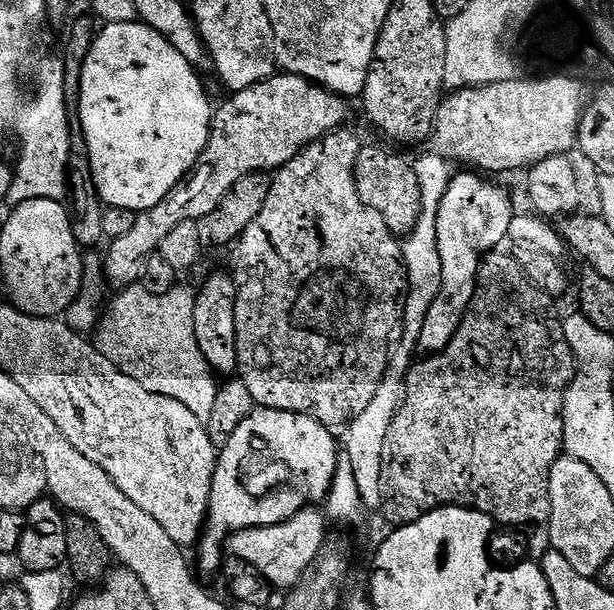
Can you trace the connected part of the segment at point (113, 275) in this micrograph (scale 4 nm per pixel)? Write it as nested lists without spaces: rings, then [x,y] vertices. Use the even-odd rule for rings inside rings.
[[[275,73],[271,79],[260,81],[243,91],[235,91],[229,97],[231,99],[224,100],[219,107],[217,104],[213,112],[210,136],[189,178],[175,187],[168,198],[160,201],[160,205],[138,212],[136,225],[132,225],[132,230],[109,244],[110,252],[105,252],[104,255],[104,274],[111,288],[125,289],[141,284],[144,269],[150,258],[161,248],[164,237],[168,237],[168,233],[172,233],[176,225],[184,225],[184,221],[197,221],[208,217],[208,213],[212,213],[212,209],[216,209],[216,205],[224,201],[228,189],[232,189],[232,185],[236,185],[240,177],[248,177],[257,171],[277,171],[279,167],[292,161],[292,157],[296,157],[305,147],[312,145],[317,139],[324,138],[328,133],[339,130],[345,124],[342,122],[346,119],[347,100],[299,75]]]

